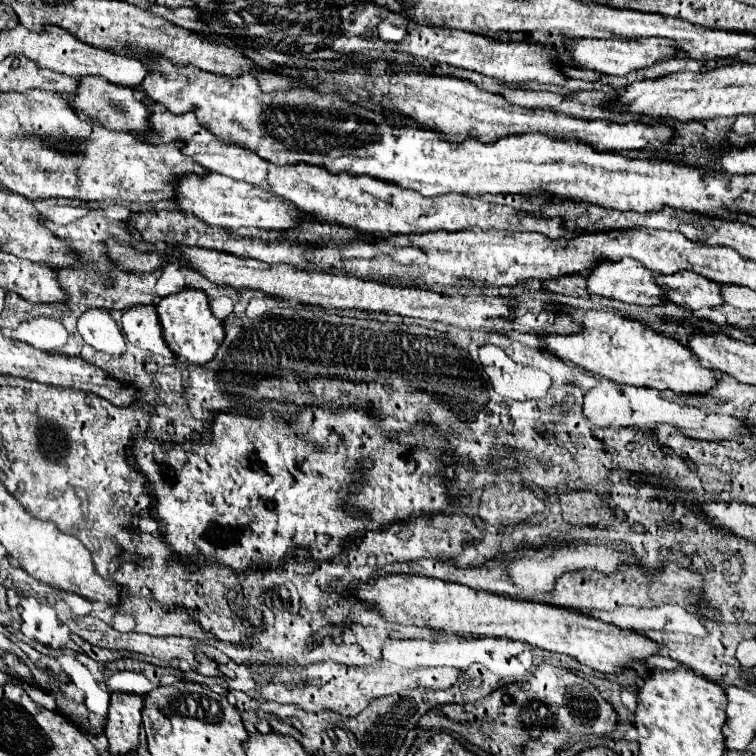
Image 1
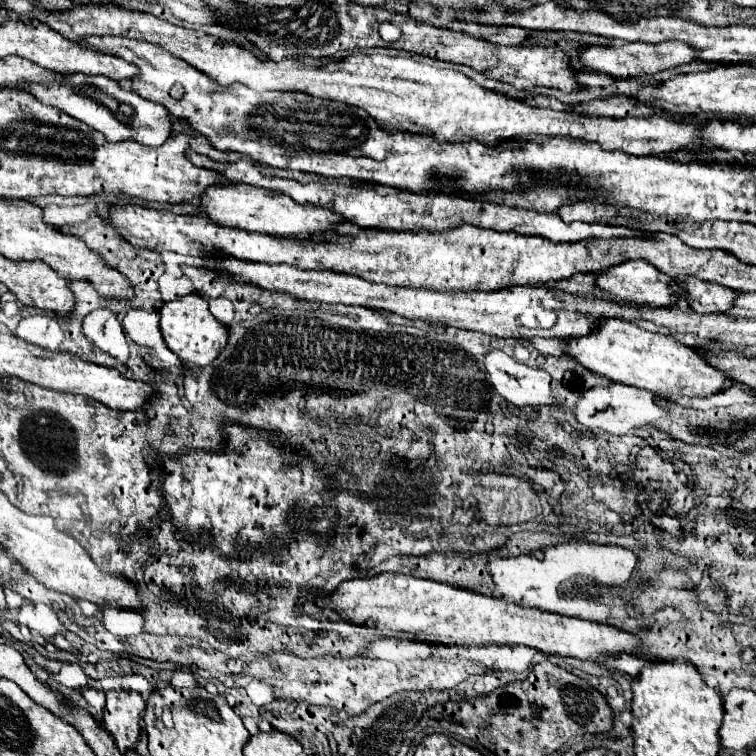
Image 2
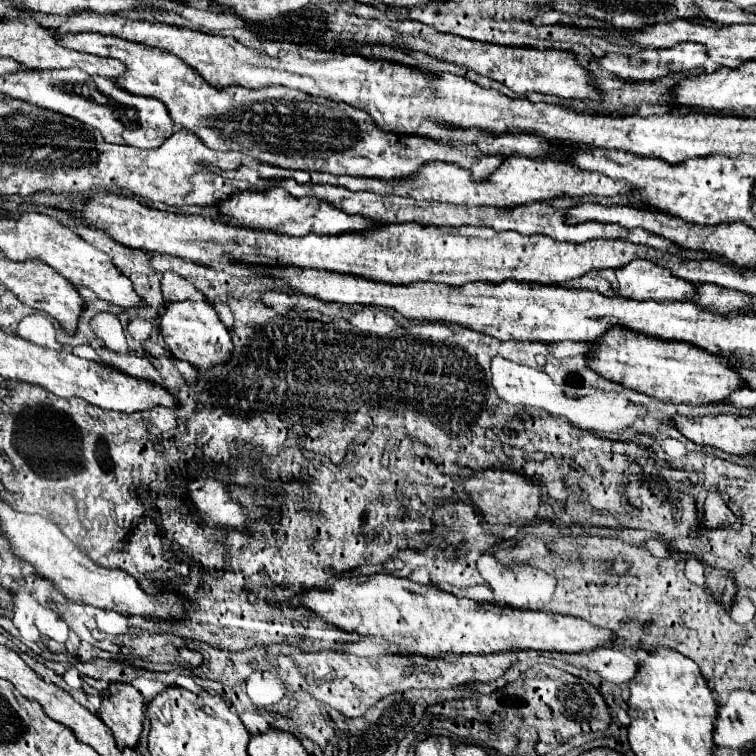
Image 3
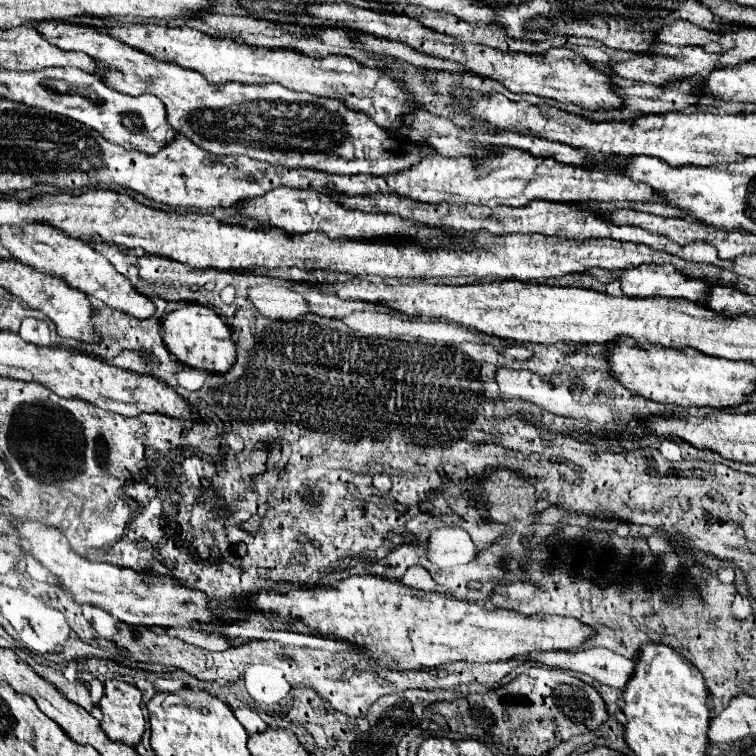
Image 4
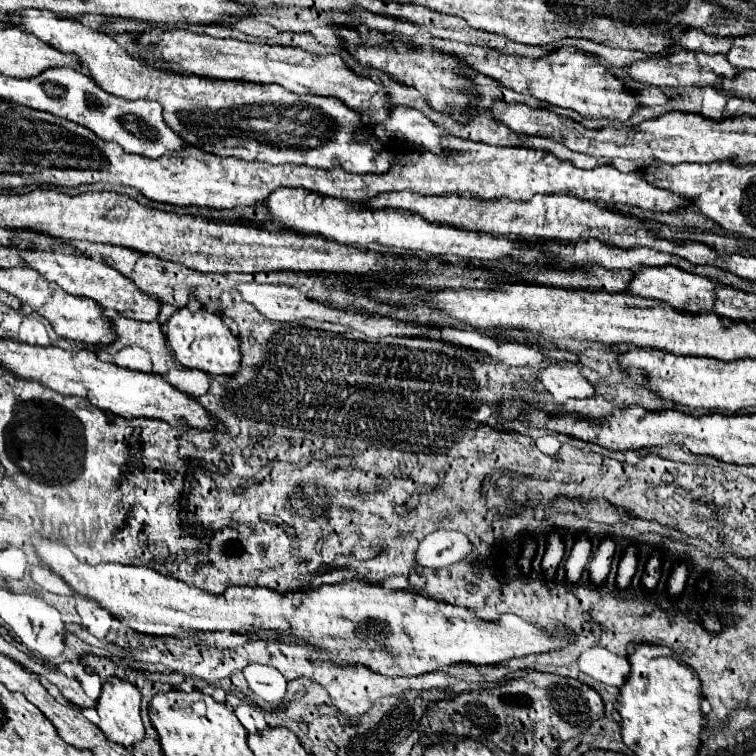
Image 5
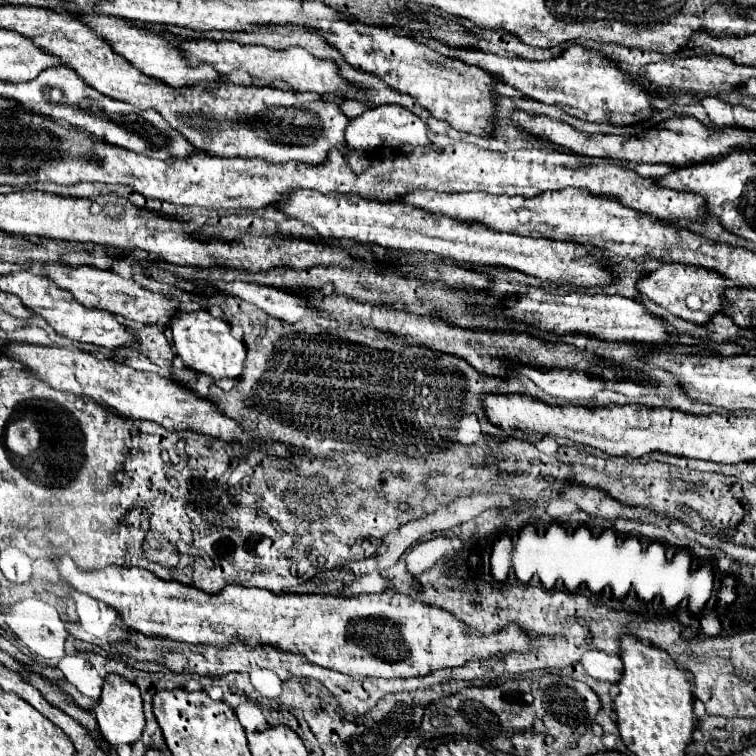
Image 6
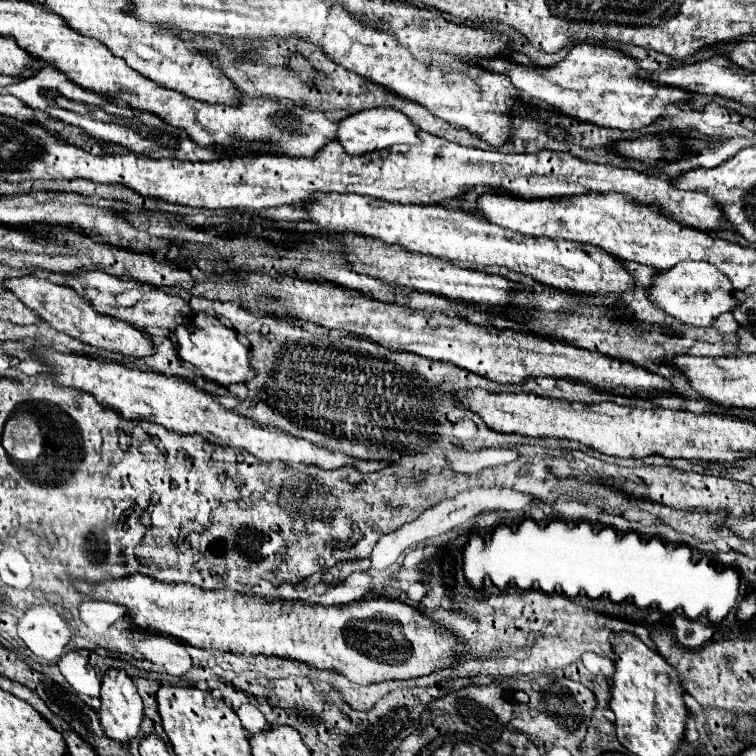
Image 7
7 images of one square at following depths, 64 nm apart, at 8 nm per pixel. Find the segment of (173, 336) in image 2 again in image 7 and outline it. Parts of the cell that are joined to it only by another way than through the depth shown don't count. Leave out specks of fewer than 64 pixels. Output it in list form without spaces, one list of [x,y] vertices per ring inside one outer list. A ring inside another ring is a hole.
[[[194,314],[186,324],[180,324],[174,330],[176,348],[180,360],[192,364],[206,380],[212,380],[220,386],[228,386],[232,382],[248,382],[254,376],[250,366],[250,352],[244,344],[238,342],[236,332],[220,322],[220,318],[212,318],[206,314]]]

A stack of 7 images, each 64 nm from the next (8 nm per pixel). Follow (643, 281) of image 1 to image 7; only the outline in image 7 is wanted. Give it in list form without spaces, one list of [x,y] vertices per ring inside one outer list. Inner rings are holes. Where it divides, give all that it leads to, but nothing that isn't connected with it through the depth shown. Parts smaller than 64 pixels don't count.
[[[680,262],[670,270],[658,272],[654,276],[652,286],[646,288],[646,294],[656,308],[692,326],[710,326],[712,318],[730,312],[736,304],[730,280],[710,264],[696,264],[696,262]]]

